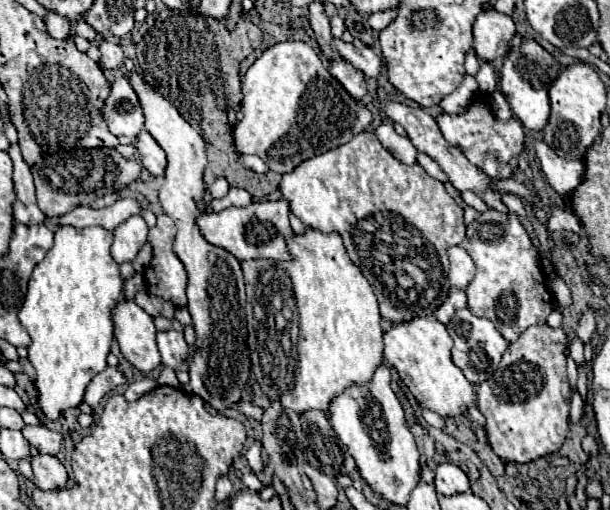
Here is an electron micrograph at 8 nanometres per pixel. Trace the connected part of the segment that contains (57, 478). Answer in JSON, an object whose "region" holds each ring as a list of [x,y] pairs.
{"region":[[[35,455],[31,459],[31,467],[35,473],[33,483],[41,491],[53,491],[61,489],[67,483],[67,469],[57,457],[47,457],[47,455]]]}

